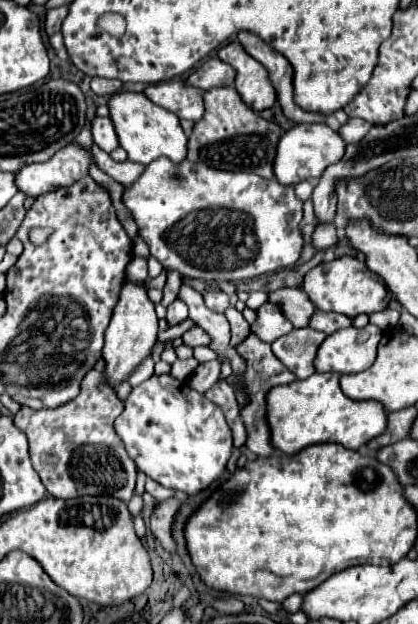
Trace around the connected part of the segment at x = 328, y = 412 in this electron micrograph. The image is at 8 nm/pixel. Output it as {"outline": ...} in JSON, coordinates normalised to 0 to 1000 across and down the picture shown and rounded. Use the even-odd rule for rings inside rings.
{"outline":[[[754,598],[725,611],[663,617],[639,633],[639,678],[648,688],[648,713],[701,729],[754,710],[816,710],[859,720],[883,704],[916,694],[926,681],[921,655],[902,643],[844,643],[821,633],[806,598]]]}

